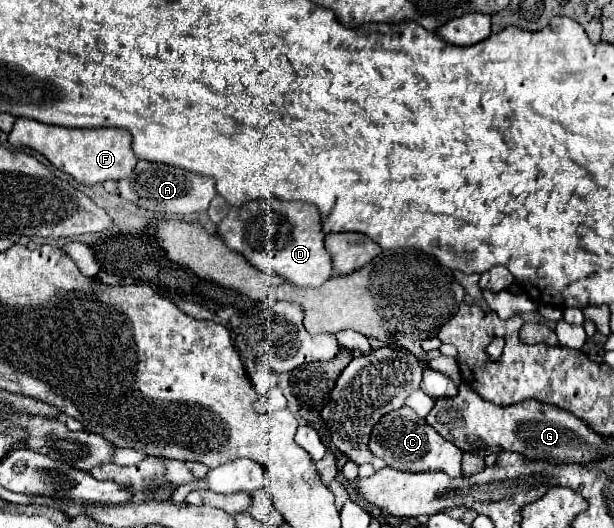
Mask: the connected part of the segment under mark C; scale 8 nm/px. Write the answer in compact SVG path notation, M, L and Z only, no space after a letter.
M402 406L398 410L392 410L390 414L384 414L380 422L374 426L370 440L368 440L368 450L386 460L386 464L394 470L402 472L422 472L422 470L446 470L450 476L462 474L460 470L460 460L462 460L462 450L444 440L424 418L420 418L414 410L408 406Z

